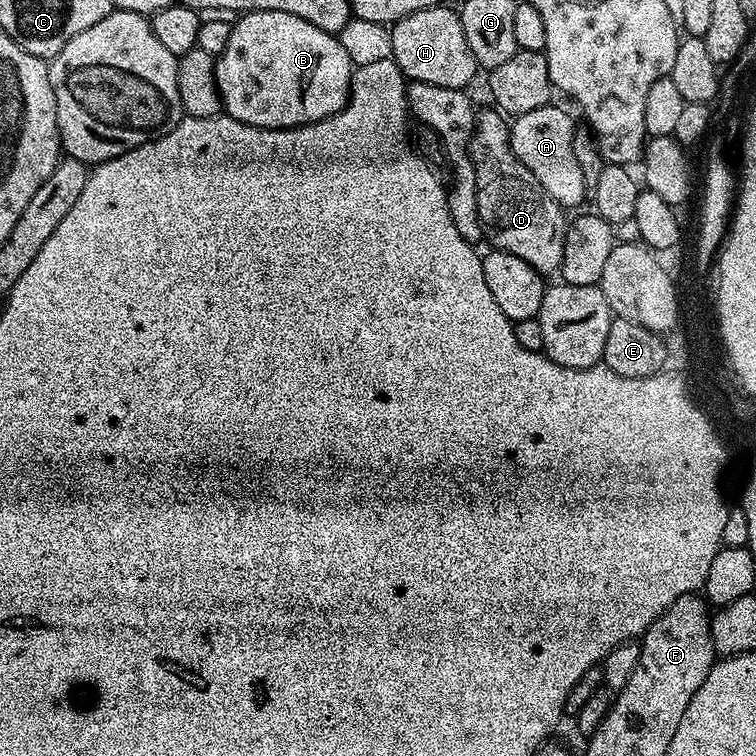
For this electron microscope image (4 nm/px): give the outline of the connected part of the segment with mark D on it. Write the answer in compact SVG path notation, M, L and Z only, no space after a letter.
M495 107L481 111L476 117L476 129L468 143L468 157L474 166L478 186L478 218L484 227L487 243L493 249L522 258L541 274L559 273L562 266L562 246L566 231L565 209L522 166L514 154L510 139L510 124Z

